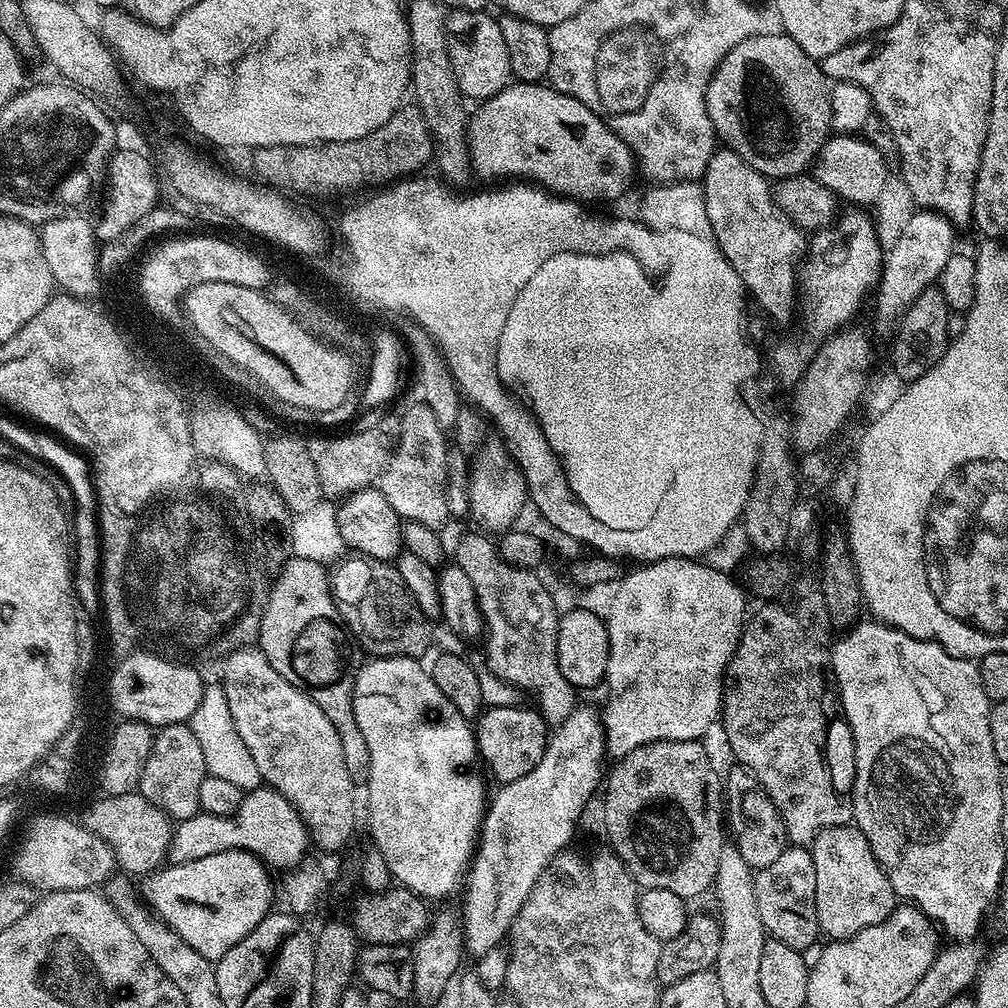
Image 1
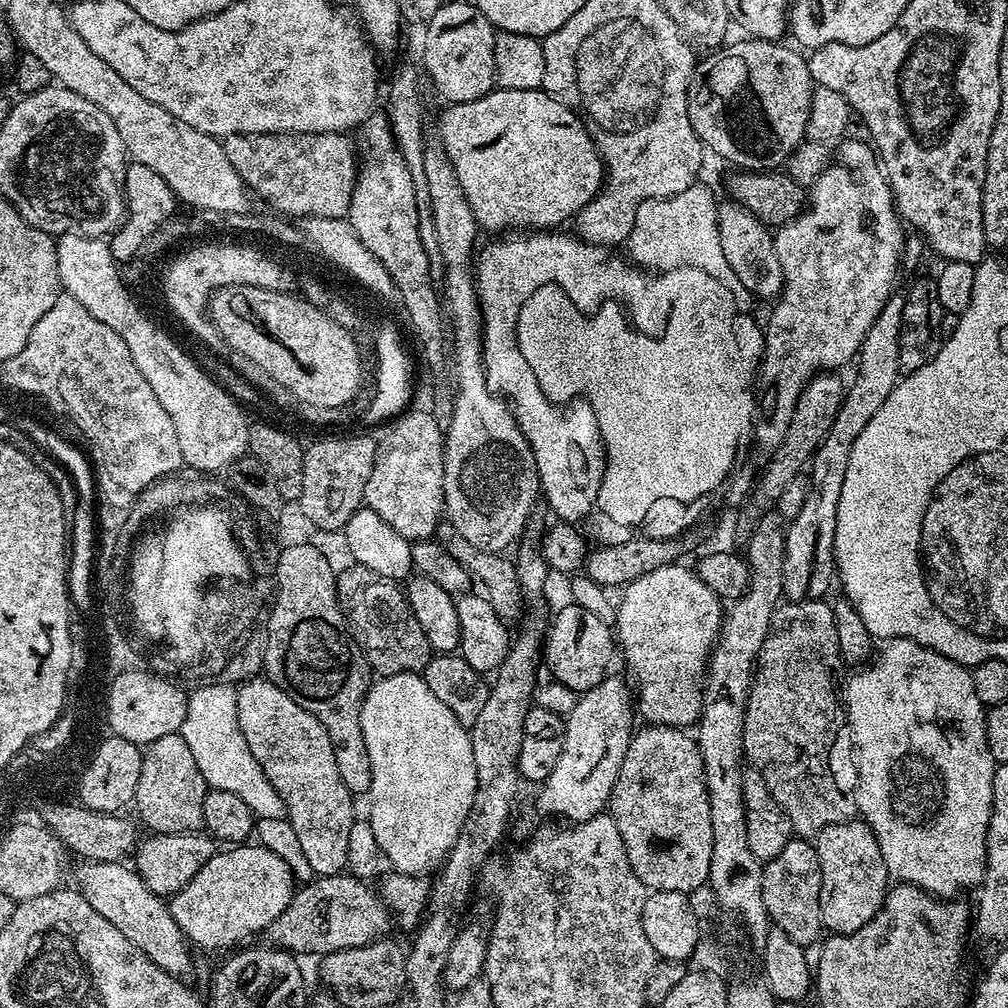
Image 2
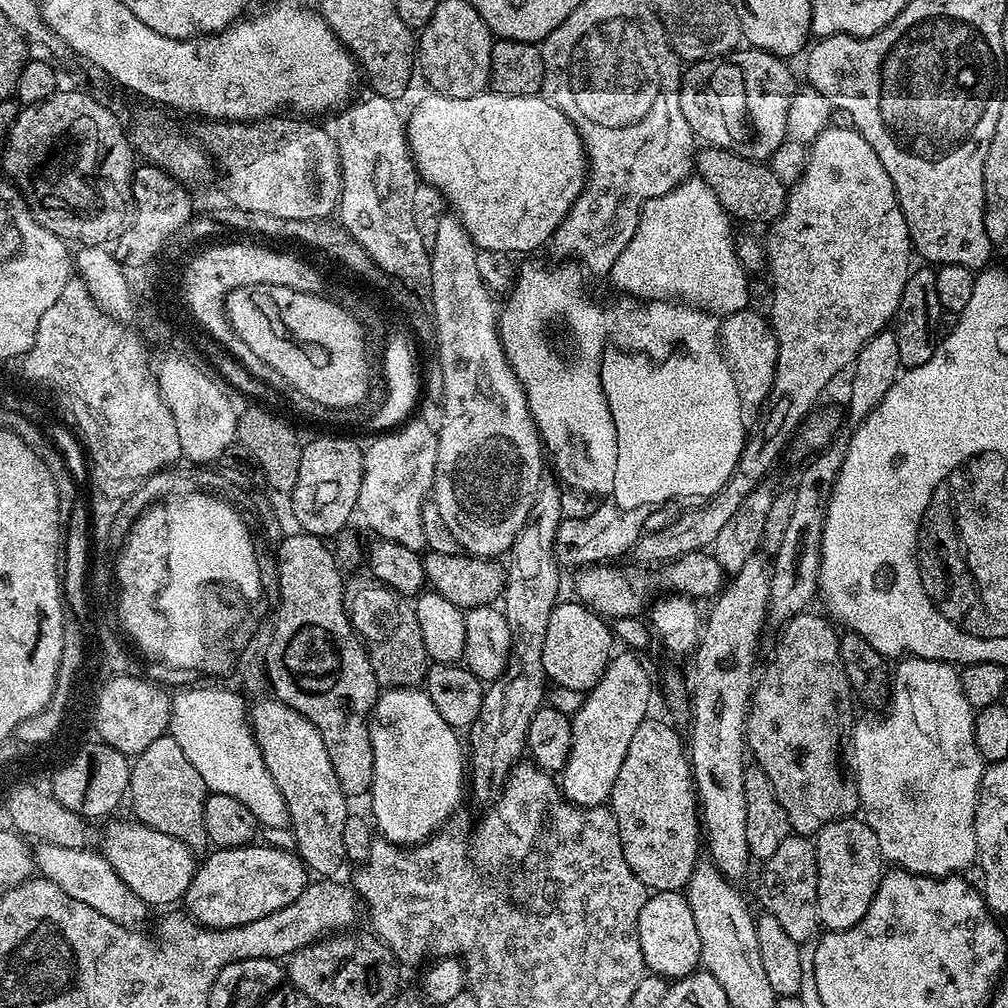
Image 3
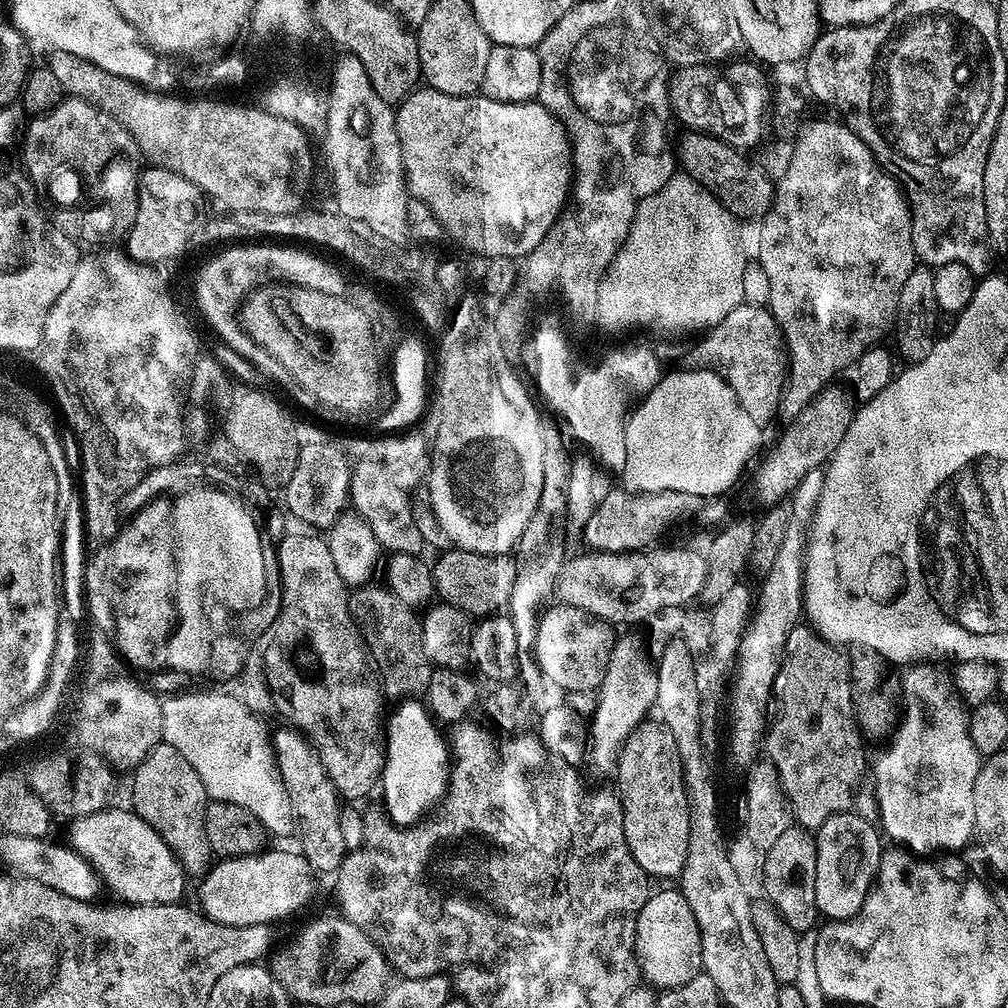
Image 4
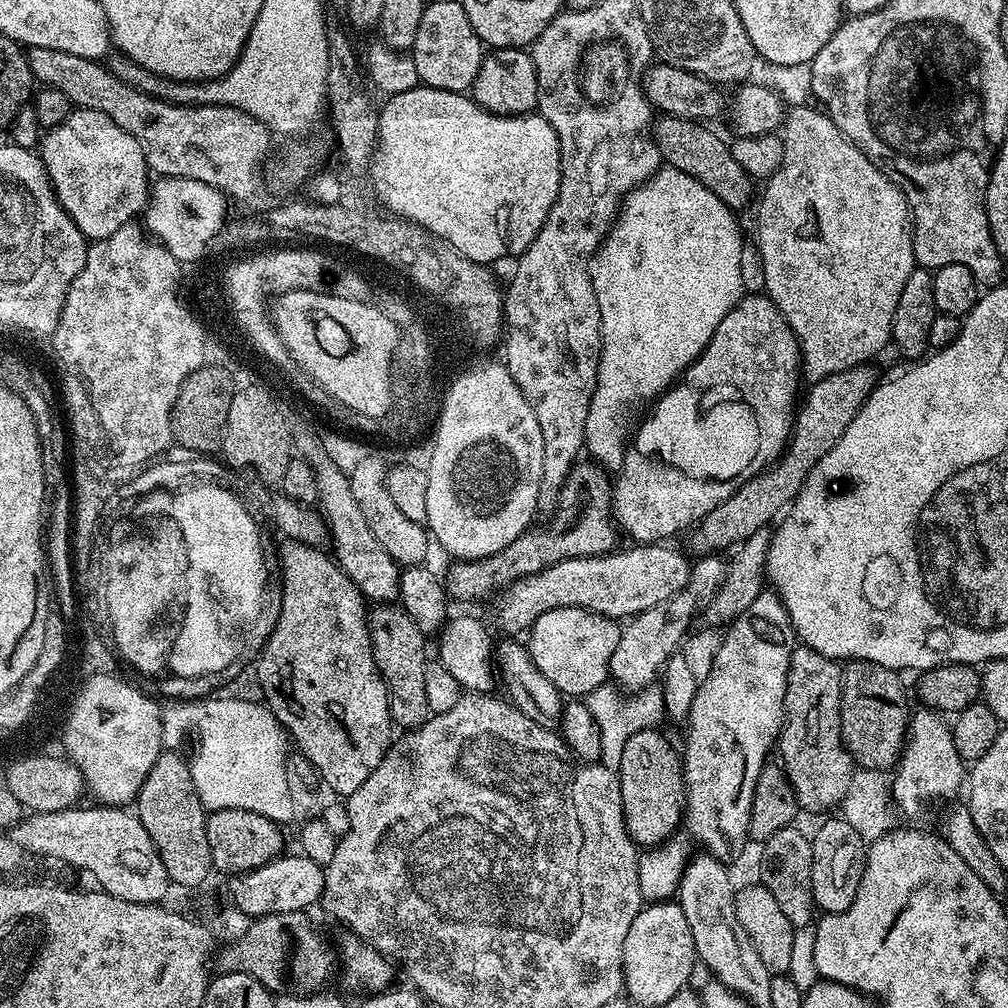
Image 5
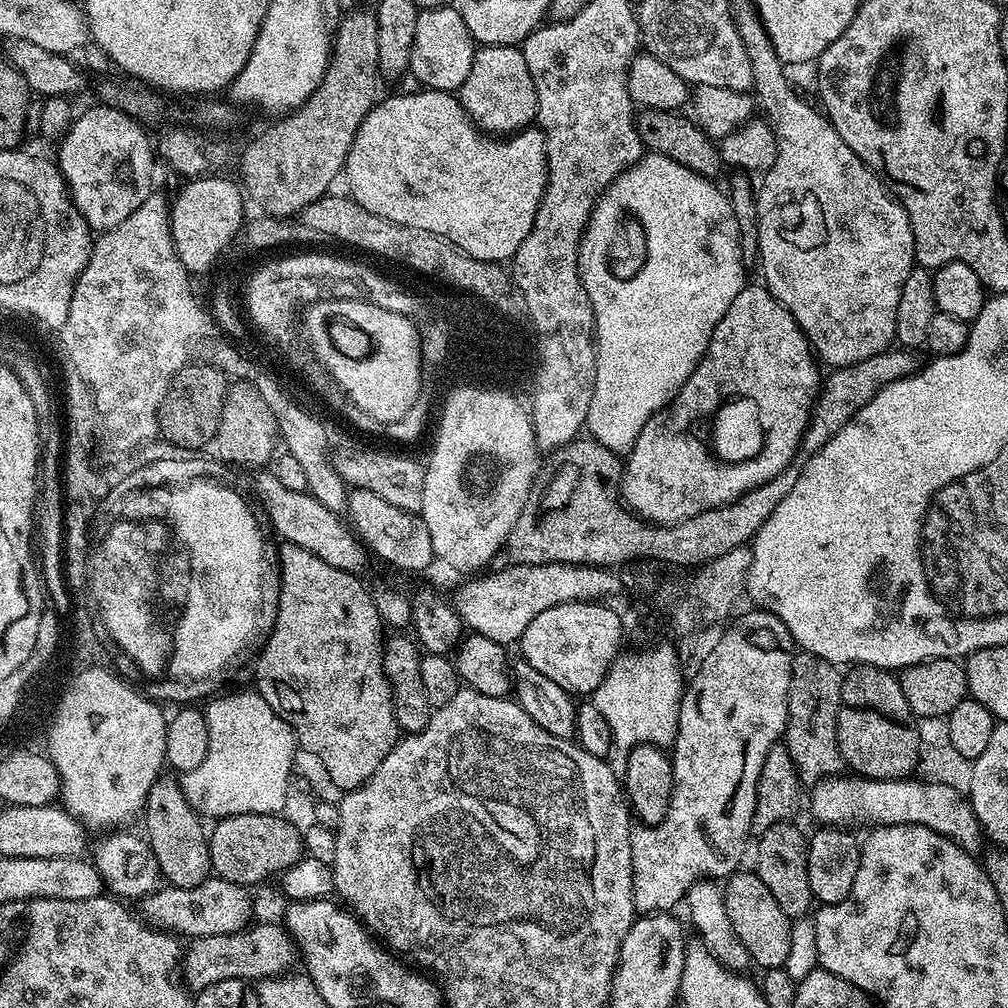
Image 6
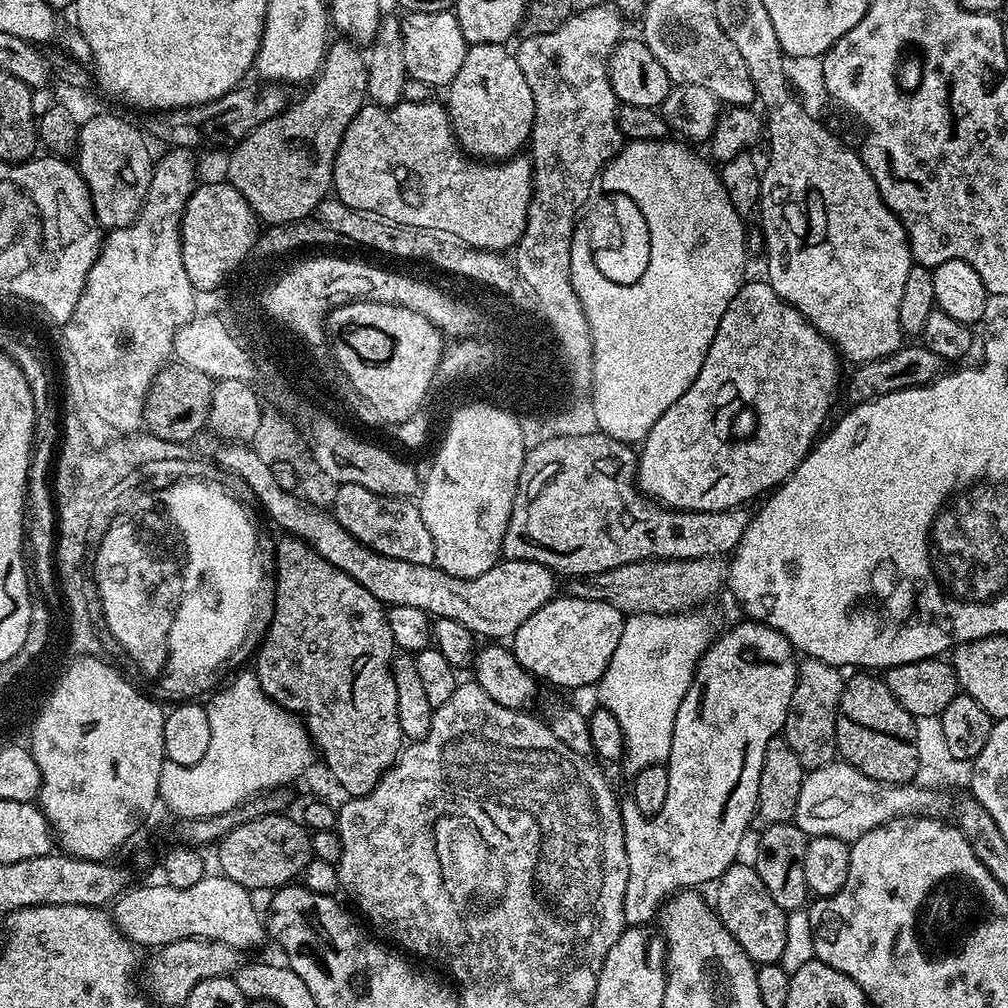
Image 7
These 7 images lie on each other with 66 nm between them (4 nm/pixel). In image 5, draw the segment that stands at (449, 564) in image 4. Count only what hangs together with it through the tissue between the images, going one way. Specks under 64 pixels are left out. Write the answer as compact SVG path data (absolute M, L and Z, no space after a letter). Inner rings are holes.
M587 463L573 467L566 485L566 504L568 500L570 507L578 507L580 499L584 496L584 501L580 504L580 517L577 518L576 524L572 524L568 516L557 515L556 524L550 525L549 528L529 527L528 531L514 538L510 546L498 550L498 554L477 560L452 562L448 573L443 573L442 576L449 597L453 601L484 600L488 595L491 597L497 590L507 588L513 581L520 580L524 576L533 576L543 568L568 560L571 556L605 556L606 553L613 551L617 547L618 528L614 523L610 507L612 503L610 480L608 484L610 476L595 463Z

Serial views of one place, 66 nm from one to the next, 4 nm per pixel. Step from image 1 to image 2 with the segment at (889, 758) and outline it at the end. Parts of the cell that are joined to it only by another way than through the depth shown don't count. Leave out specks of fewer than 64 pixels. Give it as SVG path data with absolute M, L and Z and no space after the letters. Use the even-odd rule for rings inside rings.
M890 640L881 648L884 649L881 652L879 649L875 653L871 663L857 667L853 671L856 673L842 684L842 708L843 711L844 708L848 711L848 724L852 727L852 740L856 743L856 811L859 819L870 826L874 838L878 838L882 862L886 862L886 870L893 881L912 884L930 896L952 898L955 897L952 895L955 894L956 888L968 888L971 884L979 885L984 879L984 869L988 866L986 838L992 813L992 787L997 762L990 754L990 746L986 746L986 706L978 698L973 673L965 665L954 662L913 640Z

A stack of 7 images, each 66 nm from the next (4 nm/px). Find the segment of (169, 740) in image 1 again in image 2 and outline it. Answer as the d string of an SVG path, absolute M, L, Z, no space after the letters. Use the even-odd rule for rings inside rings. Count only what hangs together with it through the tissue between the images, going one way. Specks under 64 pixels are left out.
M171 732L147 745L133 805L155 835L199 831L204 821L202 802L209 790L190 746L180 733Z

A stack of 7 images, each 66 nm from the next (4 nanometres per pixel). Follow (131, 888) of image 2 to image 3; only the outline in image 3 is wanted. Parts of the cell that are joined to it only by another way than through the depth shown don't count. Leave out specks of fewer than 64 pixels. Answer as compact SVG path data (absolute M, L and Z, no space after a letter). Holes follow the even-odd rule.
M44 844L44 853L38 856L38 872L41 877L54 886L61 888L70 898L78 898L78 902L86 902L98 914L110 918L114 922L125 926L140 926L150 912L149 905L138 898L127 886L116 876L116 871L108 865L107 860L97 851L88 852L87 847L67 848L66 846L54 846Z

